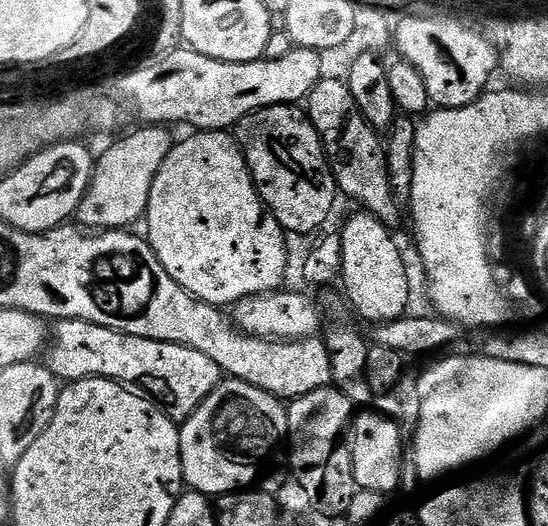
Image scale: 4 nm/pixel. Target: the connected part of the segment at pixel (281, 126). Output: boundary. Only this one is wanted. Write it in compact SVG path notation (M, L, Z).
M277 104L256 110L244 116L241 124L237 125L236 139L242 146L242 153L246 156L263 204L287 233L314 232L329 218L330 211L334 208L334 196L339 195L338 183L334 181L330 164L326 160L322 139L318 137L310 117L301 107L293 104Z

